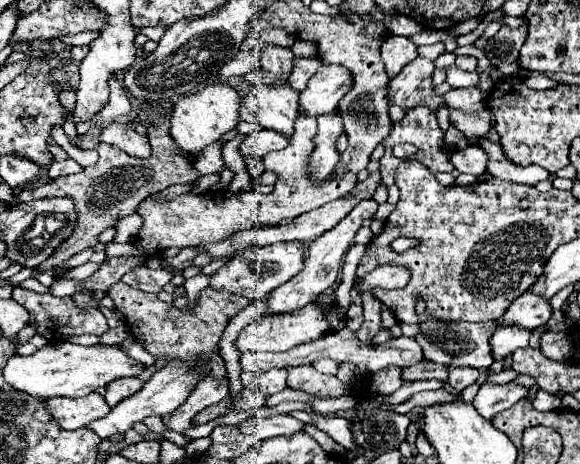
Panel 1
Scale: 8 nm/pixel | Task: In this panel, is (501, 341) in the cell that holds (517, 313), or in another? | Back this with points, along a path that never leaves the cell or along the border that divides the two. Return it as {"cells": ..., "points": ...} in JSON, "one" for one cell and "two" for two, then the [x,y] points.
{"cells":"two","points":[[495,329],[500,329],[501,326],[510,325],[517,326],[518,328],[525,328],[531,331]]}

